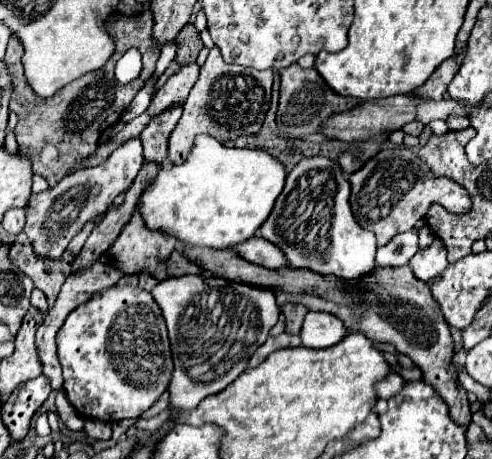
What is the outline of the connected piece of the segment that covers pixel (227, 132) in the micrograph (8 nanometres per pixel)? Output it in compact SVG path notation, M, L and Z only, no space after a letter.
M214 45L206 63L200 69L200 77L190 89L184 103L184 113L170 135L168 159L172 163L184 163L188 151L192 151L194 137L200 133L212 135L218 141L230 141L240 135L254 135L260 131L272 97L272 69L256 71L254 67L240 67L236 63L224 63L220 49Z

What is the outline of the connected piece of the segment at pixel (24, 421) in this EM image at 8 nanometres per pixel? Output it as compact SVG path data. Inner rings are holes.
M46 375L22 383L20 387L16 387L16 391L12 391L8 403L4 403L2 407L2 419L14 441L24 439L32 415L46 401L48 395L50 395L50 381Z

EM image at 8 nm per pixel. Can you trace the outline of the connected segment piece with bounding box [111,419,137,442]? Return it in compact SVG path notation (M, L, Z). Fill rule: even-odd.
M123 419L122 421L118 421L116 423L112 423L112 437L111 439L114 442L117 442L120 438L124 437L126 431L135 426L137 419Z

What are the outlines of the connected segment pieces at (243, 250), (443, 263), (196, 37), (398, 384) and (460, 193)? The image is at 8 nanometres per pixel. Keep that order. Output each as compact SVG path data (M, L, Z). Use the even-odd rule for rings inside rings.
M256 235L252 237L252 241L248 239L244 245L240 243L236 247L236 251L246 259L246 261L252 261L252 263L260 263L264 267L270 267L270 269L276 269L276 267L288 267L288 261L286 261L286 255L282 253L282 249L270 241L266 241L264 237Z
M434 239L432 245L428 245L426 249L418 251L412 261L410 261L410 267L414 271L414 275L420 279L420 281L430 281L432 277L440 275L446 267L448 267L448 259L446 259L446 251L444 251L444 245L440 243L440 239Z
M188 23L184 27L184 31L180 31L180 35L176 37L176 45L178 45L176 59L180 61L180 65L196 61L200 49L202 49L202 39L200 39L200 33L196 31L196 27L192 23Z
M392 371L392 373L388 373L388 379L378 383L376 389L378 389L380 399L390 399L392 395L400 393L400 389L404 389L404 385L406 385L406 379L400 377L396 371Z
M382 149L376 159L370 159L360 171L350 175L352 195L350 205L360 227L370 229L378 245L386 245L396 233L408 231L420 221L432 203L444 205L452 213L464 213L470 209L470 197L466 189L446 177L434 177L414 149Z

